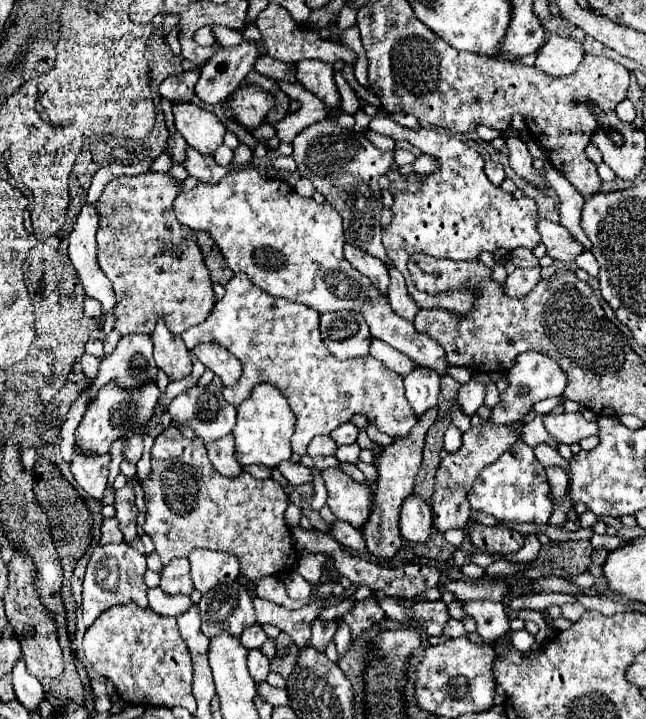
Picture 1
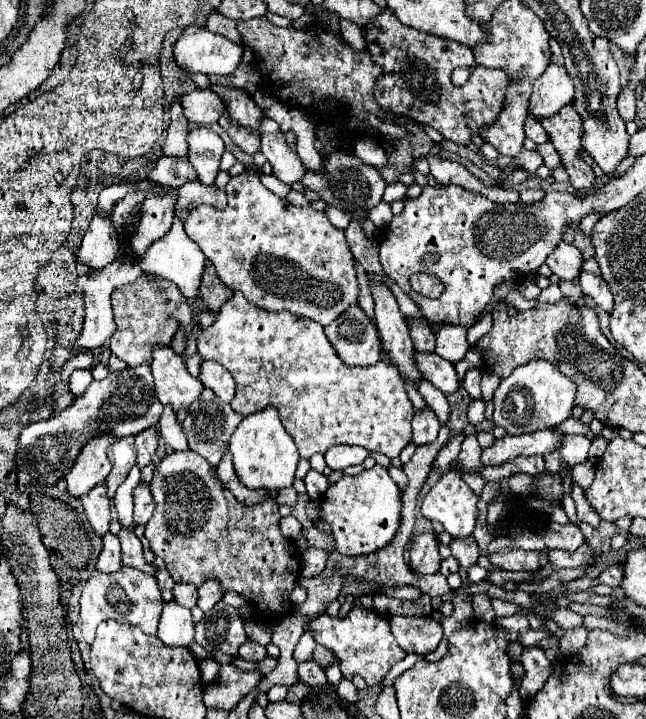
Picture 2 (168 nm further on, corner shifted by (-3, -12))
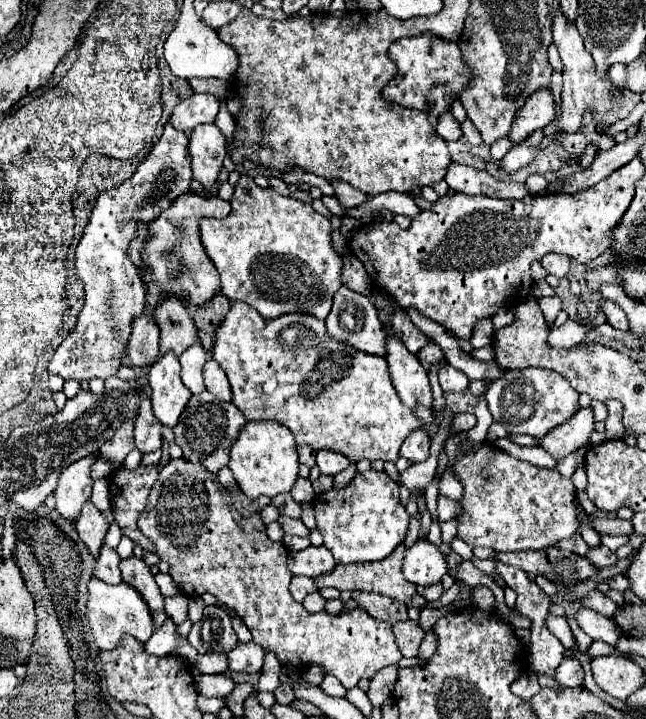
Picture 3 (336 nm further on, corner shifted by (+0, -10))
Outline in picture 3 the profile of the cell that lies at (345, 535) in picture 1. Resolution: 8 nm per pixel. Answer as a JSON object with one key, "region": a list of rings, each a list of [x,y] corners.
{"region":[[[280,516],[278,520],[284,528],[286,534],[292,534],[292,536],[302,536],[302,538],[308,538],[310,536],[310,530],[304,526],[302,520],[296,520],[296,518],[288,518],[288,516]]]}

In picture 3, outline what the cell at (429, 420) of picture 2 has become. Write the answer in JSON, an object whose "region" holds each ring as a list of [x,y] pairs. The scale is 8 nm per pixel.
{"region":[[[418,428],[404,440],[400,448],[400,456],[412,462],[422,462],[428,458],[428,450],[430,450],[430,436],[424,428]]]}

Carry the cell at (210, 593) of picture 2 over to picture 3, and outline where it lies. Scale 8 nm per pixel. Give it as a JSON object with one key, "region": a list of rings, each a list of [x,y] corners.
{"region":[[[200,596],[190,598],[190,606],[188,606],[188,616],[192,622],[198,622],[202,618],[202,610],[204,610],[204,602]]]}

